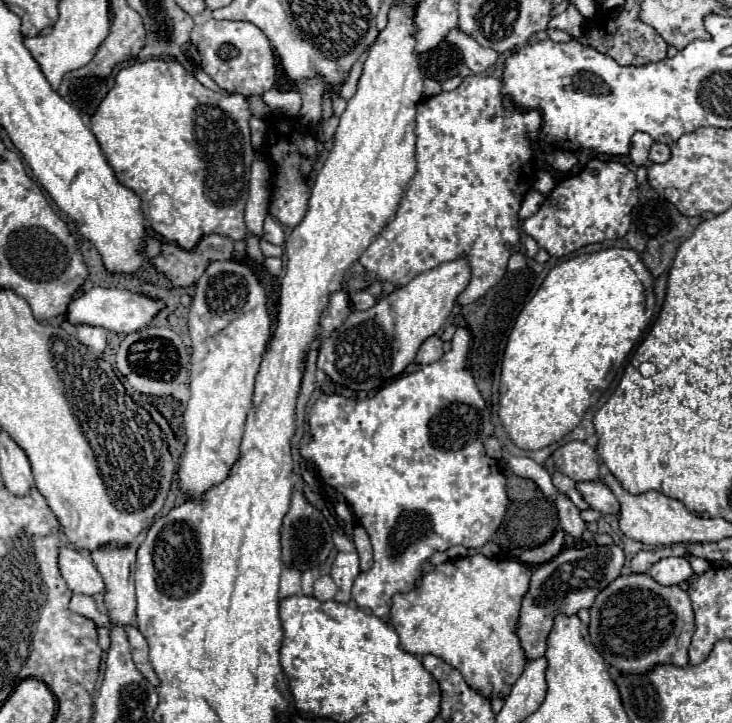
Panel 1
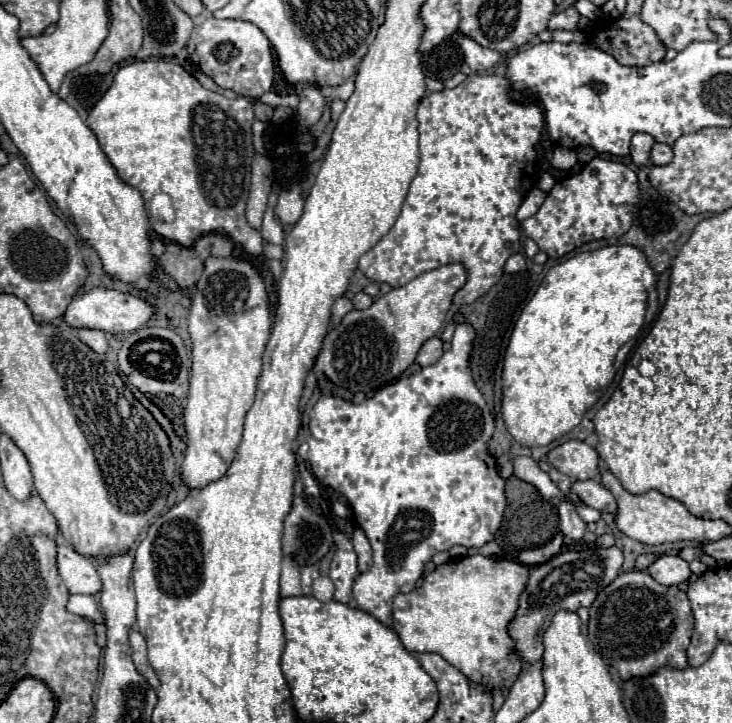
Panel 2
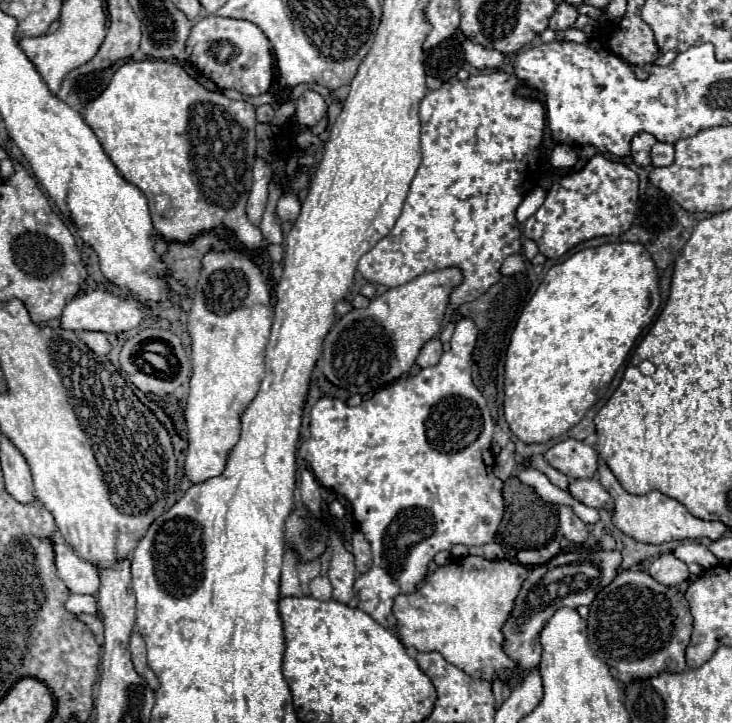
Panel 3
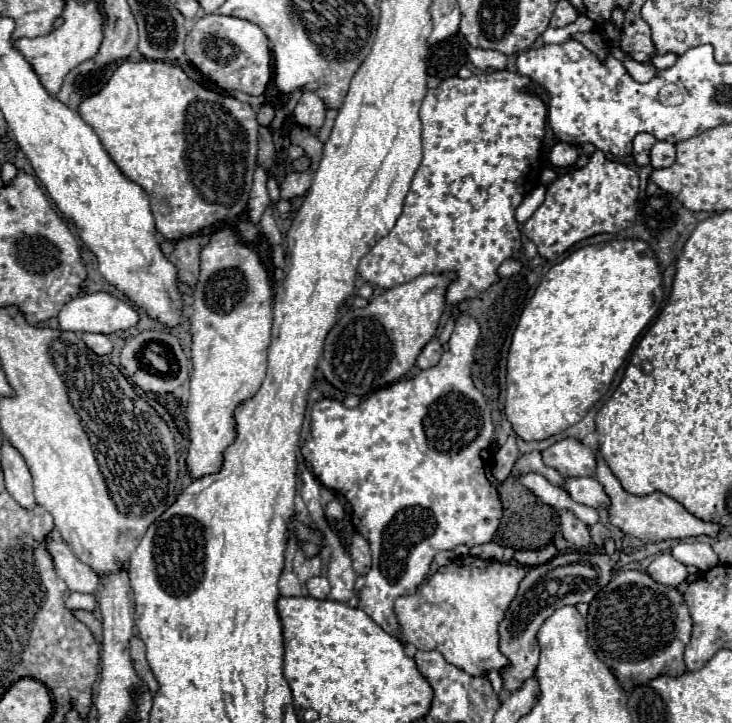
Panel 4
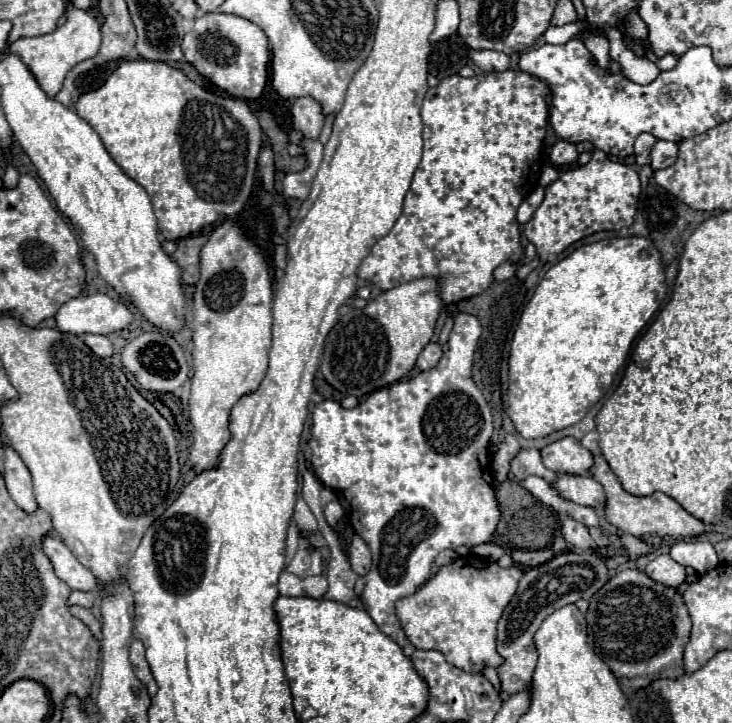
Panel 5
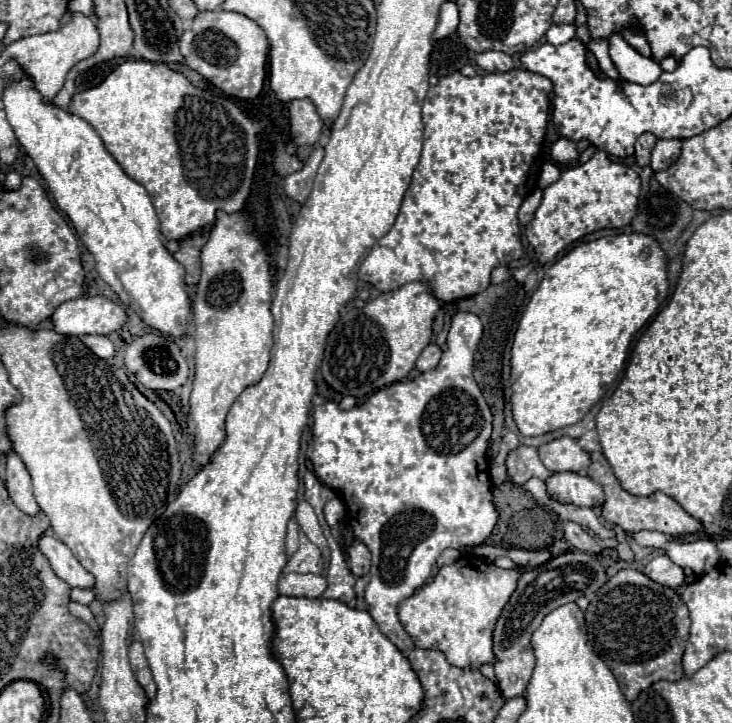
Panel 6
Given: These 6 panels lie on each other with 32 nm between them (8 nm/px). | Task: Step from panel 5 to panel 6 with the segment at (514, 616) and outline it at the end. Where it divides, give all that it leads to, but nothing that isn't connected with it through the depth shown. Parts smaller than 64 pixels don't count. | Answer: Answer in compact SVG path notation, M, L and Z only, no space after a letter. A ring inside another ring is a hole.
M566 552L550 562L546 562L540 568L526 570L520 580L518 588L508 600L506 608L502 610L502 616L496 622L494 630L494 654L498 662L494 664L496 678L498 678L498 688L504 698L514 698L520 696L526 690L526 684L530 682L536 656L530 644L530 638L534 630L542 624L542 620L558 606L576 602L580 596L594 596L596 590L608 580L604 566L598 562L596 554L590 552Z

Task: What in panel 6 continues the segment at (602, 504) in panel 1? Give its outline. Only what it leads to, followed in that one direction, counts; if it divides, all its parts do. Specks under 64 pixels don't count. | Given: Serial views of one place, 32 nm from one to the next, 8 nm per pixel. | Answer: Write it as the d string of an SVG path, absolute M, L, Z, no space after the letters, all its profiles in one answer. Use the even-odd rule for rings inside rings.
M562 472L546 480L548 492L560 502L570 502L576 506L602 506L604 490L586 474Z

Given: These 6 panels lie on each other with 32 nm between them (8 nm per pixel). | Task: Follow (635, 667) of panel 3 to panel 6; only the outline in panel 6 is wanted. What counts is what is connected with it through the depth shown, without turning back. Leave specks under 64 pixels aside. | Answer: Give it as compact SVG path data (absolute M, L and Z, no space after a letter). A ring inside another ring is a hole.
M628 568L612 576L594 594L586 610L586 624L588 624L588 644L602 658L602 662L606 662L608 668L614 672L628 700L634 700L634 696L638 696L640 690L650 688L650 684L658 680L680 680L684 676L682 654L684 654L684 646L690 634L688 608L676 590L650 580L646 574Z

